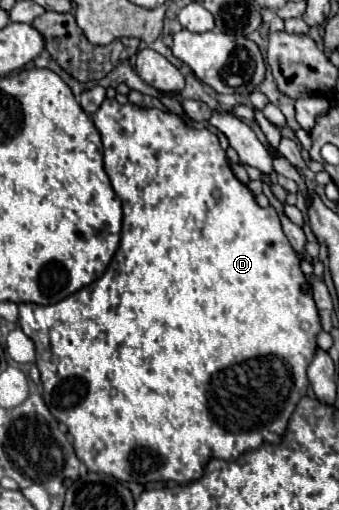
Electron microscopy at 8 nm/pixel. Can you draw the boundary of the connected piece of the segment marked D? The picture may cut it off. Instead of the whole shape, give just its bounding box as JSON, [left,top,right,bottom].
[19,99,321,483]

